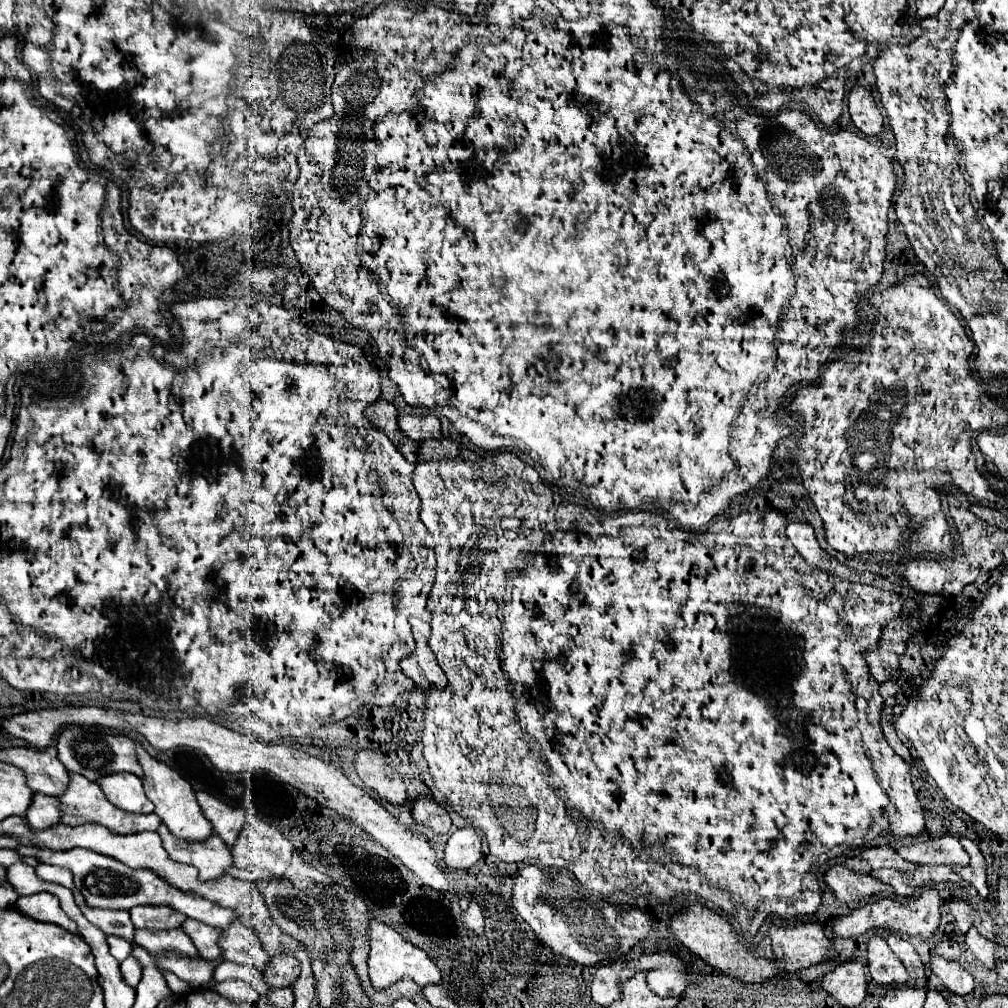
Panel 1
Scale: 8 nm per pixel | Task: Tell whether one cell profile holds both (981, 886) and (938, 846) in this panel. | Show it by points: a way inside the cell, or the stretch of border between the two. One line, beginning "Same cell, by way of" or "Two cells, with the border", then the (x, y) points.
Two cells, with the border (958, 838), (960, 844), (963, 846), (963, 849), (967, 851), (970, 857), (968, 865), (965, 866)

